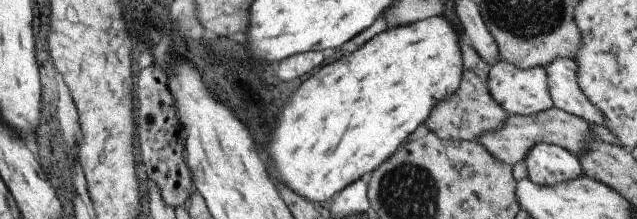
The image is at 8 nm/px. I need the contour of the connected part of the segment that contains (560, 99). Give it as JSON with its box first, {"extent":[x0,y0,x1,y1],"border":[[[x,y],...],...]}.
{"extent":[543,58,604,126],"border":[[[556,58],[548,66],[543,66],[548,74],[548,92],[554,107],[583,118],[588,123],[598,126],[604,124],[604,114],[584,96],[576,78],[576,60],[571,58]]]}

